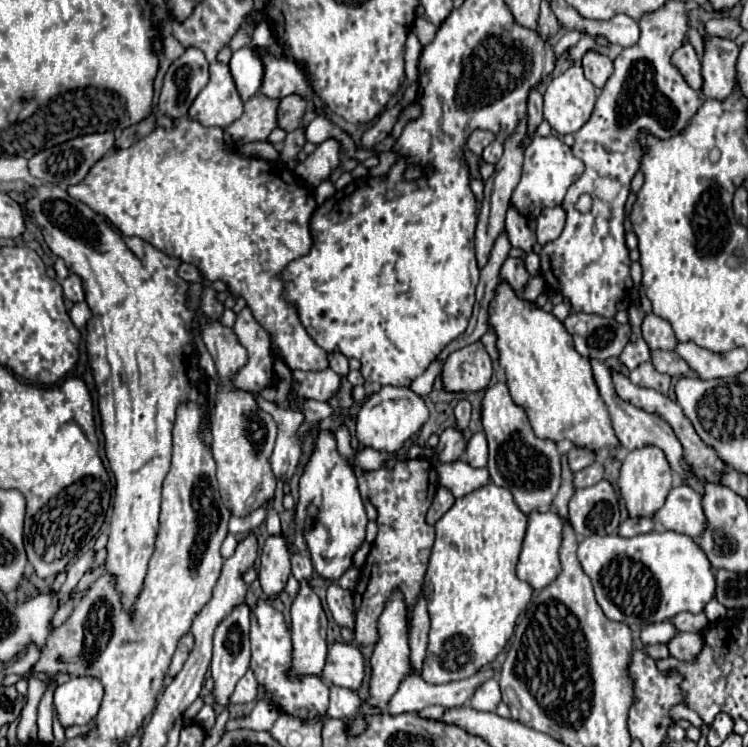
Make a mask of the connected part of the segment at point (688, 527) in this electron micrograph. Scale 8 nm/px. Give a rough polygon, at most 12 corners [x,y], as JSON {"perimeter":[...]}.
{"perimeter":[[672,488],[652,518],[666,530],[698,538],[706,528],[702,496]]}

